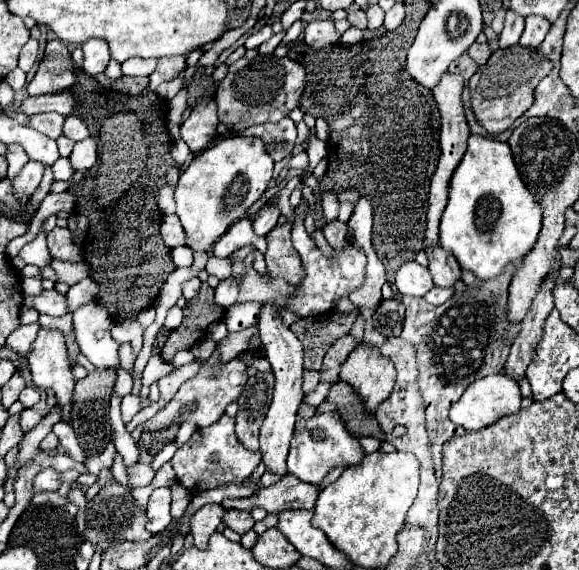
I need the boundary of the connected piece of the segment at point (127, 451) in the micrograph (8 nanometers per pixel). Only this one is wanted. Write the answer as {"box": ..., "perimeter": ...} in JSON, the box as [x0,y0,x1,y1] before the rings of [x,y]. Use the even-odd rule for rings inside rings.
{"box":[111,396,139,468],"perimeter":[[[113,396],[111,398],[111,424],[113,424],[113,434],[115,434],[115,448],[119,452],[119,456],[125,462],[125,468],[133,468],[135,464],[139,464],[139,450],[135,440],[131,438],[131,434],[125,430],[125,424],[121,422],[121,412],[119,412],[119,404],[121,398]]]}

